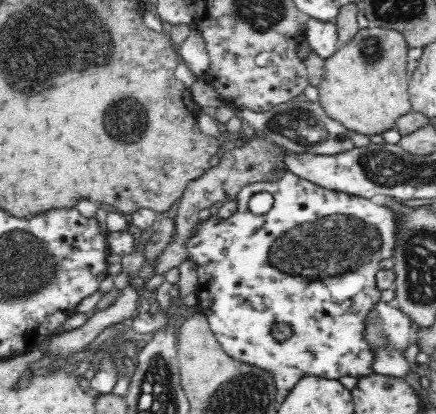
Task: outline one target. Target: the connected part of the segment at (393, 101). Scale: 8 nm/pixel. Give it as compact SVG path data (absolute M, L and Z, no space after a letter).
M382 27L362 28L356 36L324 61L323 77L318 86L318 101L328 117L342 123L349 131L370 136L395 128L396 119L409 113L411 102L408 92L410 72L406 66L409 46L398 30Z

